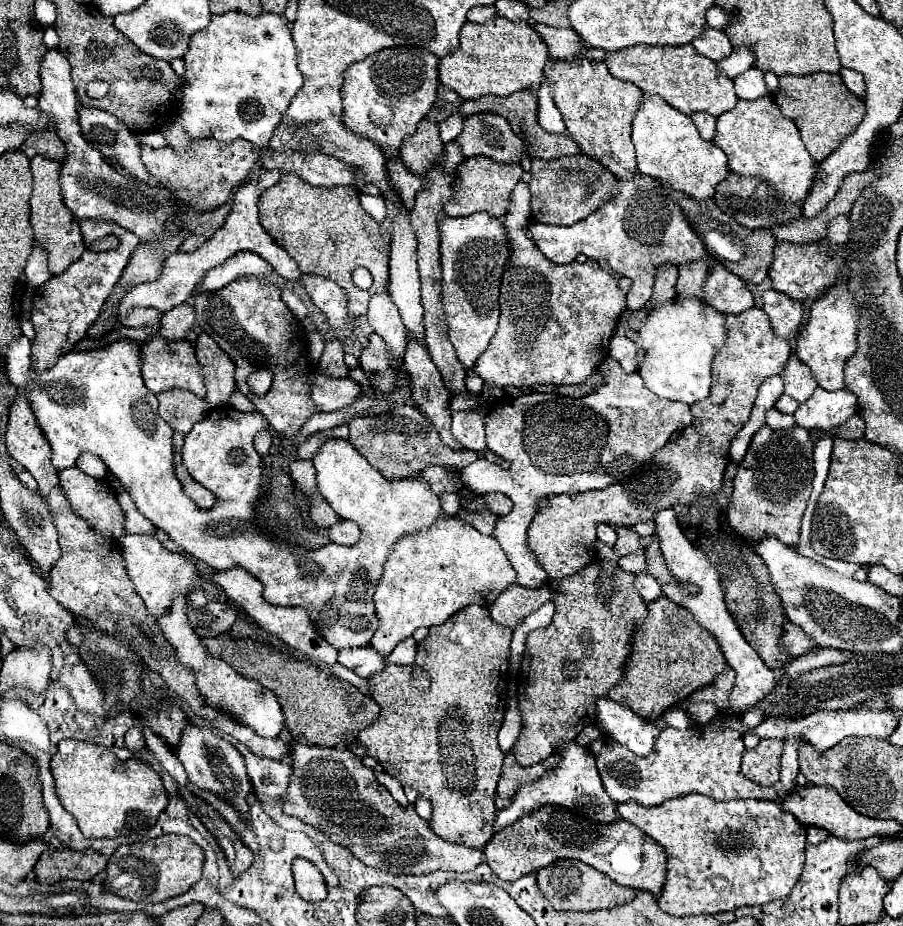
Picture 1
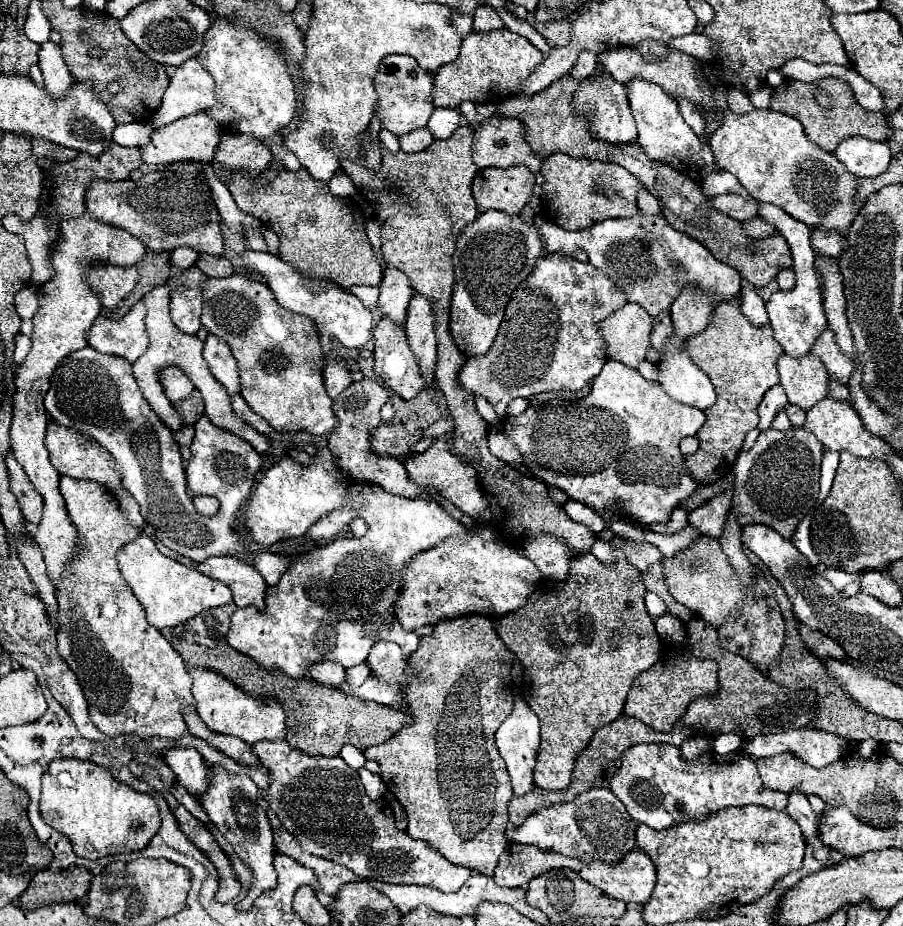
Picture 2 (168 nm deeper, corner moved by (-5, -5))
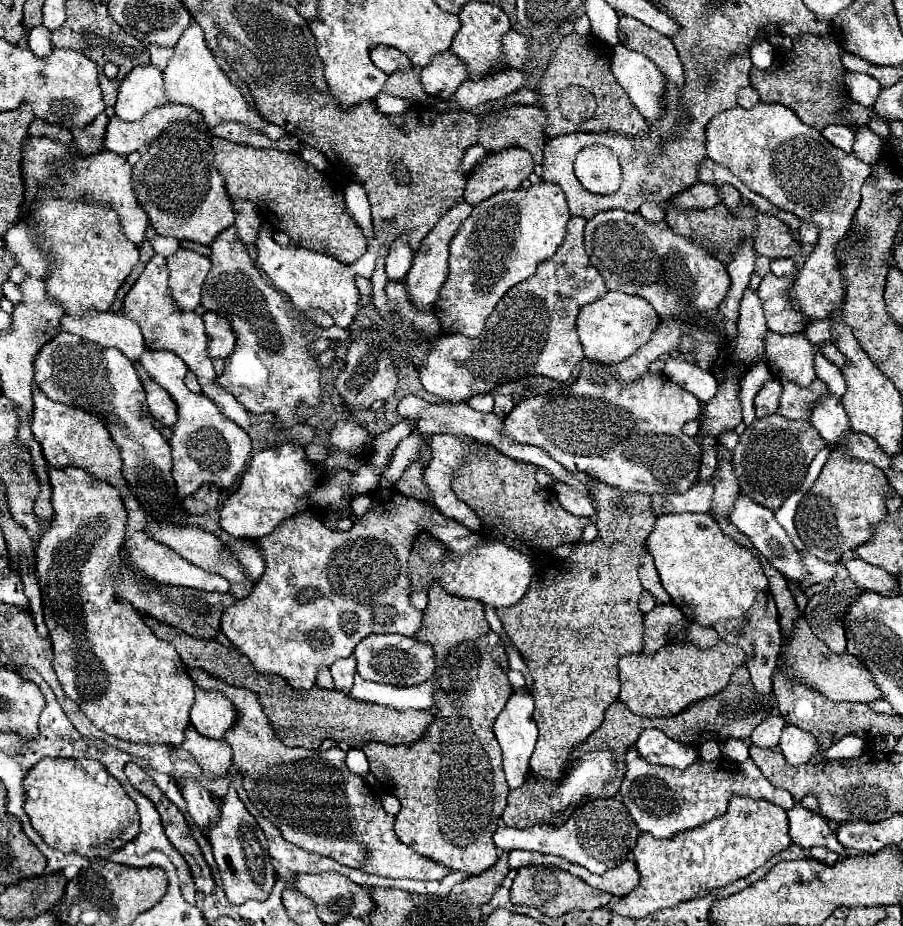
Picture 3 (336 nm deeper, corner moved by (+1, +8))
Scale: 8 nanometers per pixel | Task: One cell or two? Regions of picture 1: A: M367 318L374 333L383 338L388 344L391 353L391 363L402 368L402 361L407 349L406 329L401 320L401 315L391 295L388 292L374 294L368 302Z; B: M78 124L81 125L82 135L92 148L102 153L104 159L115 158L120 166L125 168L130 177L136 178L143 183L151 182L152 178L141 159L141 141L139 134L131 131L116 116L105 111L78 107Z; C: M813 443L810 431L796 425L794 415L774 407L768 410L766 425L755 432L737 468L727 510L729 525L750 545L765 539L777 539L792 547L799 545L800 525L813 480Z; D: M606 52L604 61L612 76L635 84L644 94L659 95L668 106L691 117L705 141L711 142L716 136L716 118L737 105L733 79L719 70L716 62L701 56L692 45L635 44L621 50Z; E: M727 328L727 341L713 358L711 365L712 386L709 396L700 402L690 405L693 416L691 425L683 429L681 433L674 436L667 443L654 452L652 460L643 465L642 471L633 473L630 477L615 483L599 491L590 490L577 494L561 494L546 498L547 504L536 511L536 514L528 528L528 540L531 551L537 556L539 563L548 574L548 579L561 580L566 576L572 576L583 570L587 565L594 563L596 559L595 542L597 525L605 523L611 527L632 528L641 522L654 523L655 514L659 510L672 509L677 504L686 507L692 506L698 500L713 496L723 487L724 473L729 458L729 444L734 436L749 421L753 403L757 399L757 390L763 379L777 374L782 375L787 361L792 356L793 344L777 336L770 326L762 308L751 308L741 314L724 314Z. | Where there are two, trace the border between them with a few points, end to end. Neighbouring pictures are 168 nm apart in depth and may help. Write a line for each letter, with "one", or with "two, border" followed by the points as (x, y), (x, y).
A: one
B: one
C: two, border (766, 424), (774, 429), (796, 425)
D: two, border (690, 116), (695, 111), (705, 111), (715, 118)
E: one

